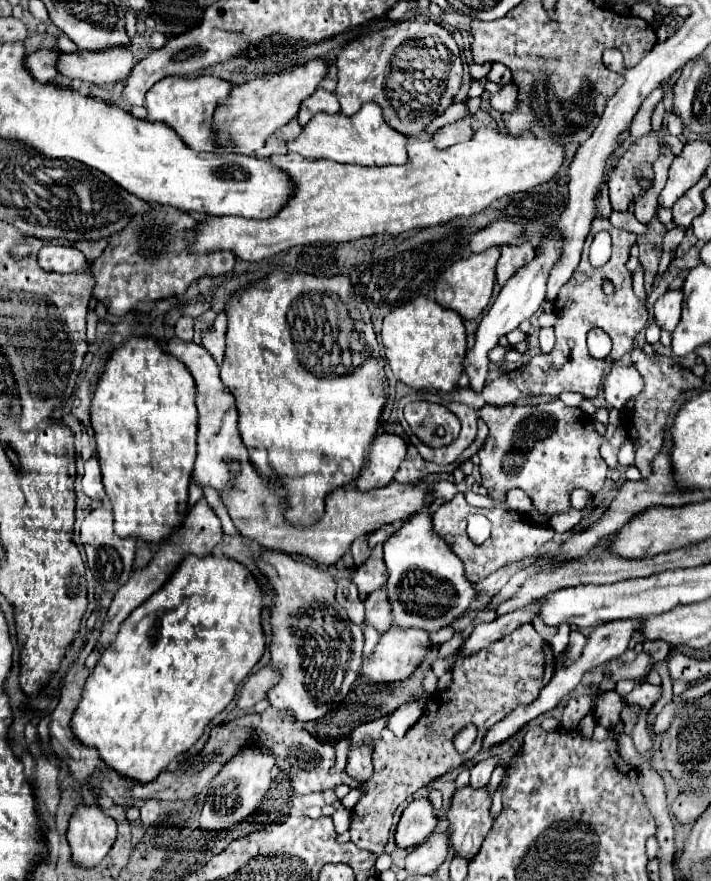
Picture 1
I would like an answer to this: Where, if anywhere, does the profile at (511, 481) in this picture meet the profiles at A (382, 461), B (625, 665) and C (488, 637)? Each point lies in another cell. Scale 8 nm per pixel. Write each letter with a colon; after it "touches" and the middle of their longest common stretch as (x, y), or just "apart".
A: apart
B: apart
C: apart

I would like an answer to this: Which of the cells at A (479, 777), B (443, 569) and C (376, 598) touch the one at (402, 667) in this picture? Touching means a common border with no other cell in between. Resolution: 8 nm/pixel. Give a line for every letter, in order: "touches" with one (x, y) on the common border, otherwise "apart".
A: apart
B: touches (411, 627)
C: touches (387, 628)

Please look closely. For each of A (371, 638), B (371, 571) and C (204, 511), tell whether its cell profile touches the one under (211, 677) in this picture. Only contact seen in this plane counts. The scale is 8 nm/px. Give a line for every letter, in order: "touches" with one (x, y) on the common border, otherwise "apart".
A: apart
B: apart
C: touches (174, 571)

